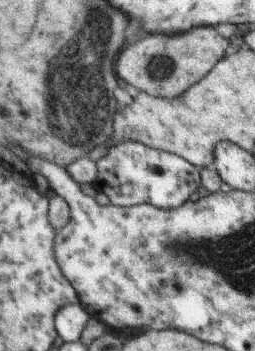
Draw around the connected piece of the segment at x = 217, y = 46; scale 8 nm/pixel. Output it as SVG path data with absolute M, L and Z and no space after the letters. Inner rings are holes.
M194 28L180 36L146 36L120 54L116 74L128 85L148 92L152 97L176 98L192 84L200 82L224 59L226 46L230 45L214 28Z

